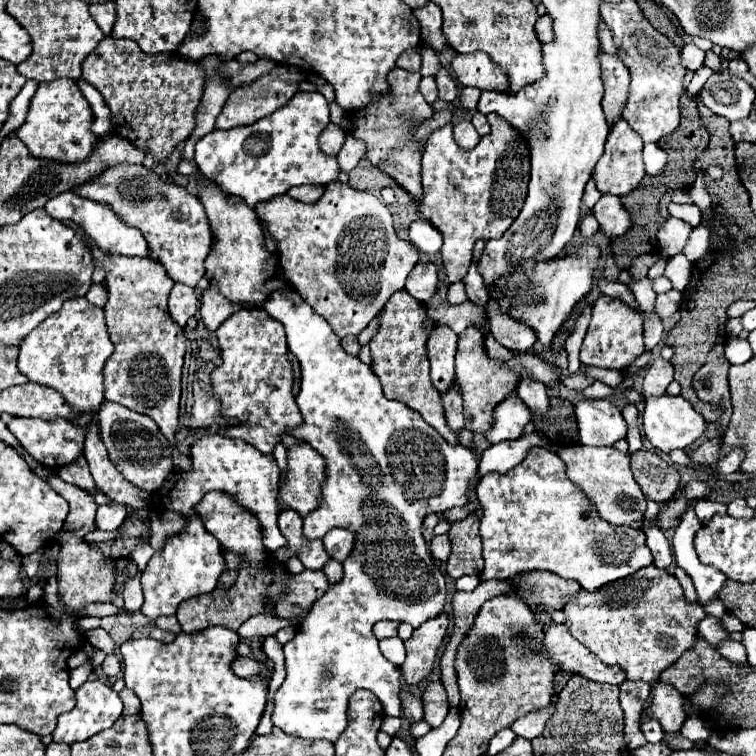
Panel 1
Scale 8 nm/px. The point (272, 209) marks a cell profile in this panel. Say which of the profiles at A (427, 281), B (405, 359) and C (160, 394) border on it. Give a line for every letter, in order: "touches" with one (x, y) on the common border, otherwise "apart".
A: touches (409, 273)
B: touches (389, 298)
C: apart

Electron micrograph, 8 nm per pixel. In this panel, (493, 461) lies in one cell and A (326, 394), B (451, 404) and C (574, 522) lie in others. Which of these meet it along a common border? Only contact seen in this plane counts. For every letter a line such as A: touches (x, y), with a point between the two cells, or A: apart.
A: touches (478, 465)
B: apart
C: touches (516, 464)

